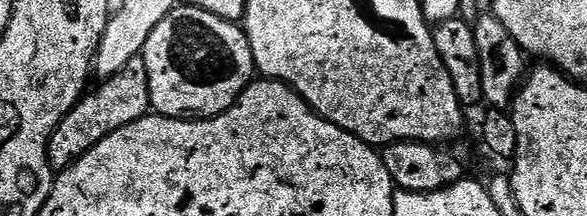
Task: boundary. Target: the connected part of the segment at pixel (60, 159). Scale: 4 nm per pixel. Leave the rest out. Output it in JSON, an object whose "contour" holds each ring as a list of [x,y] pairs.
{"contour":[[[143,56],[134,58],[127,67],[107,78],[101,85],[104,85],[101,89],[93,88],[81,97],[80,102],[64,116],[62,123],[58,123],[58,127],[52,132],[52,138],[48,140],[48,161],[53,170],[63,171],[70,168],[78,158],[102,143],[106,135],[149,116],[152,100]]]}

